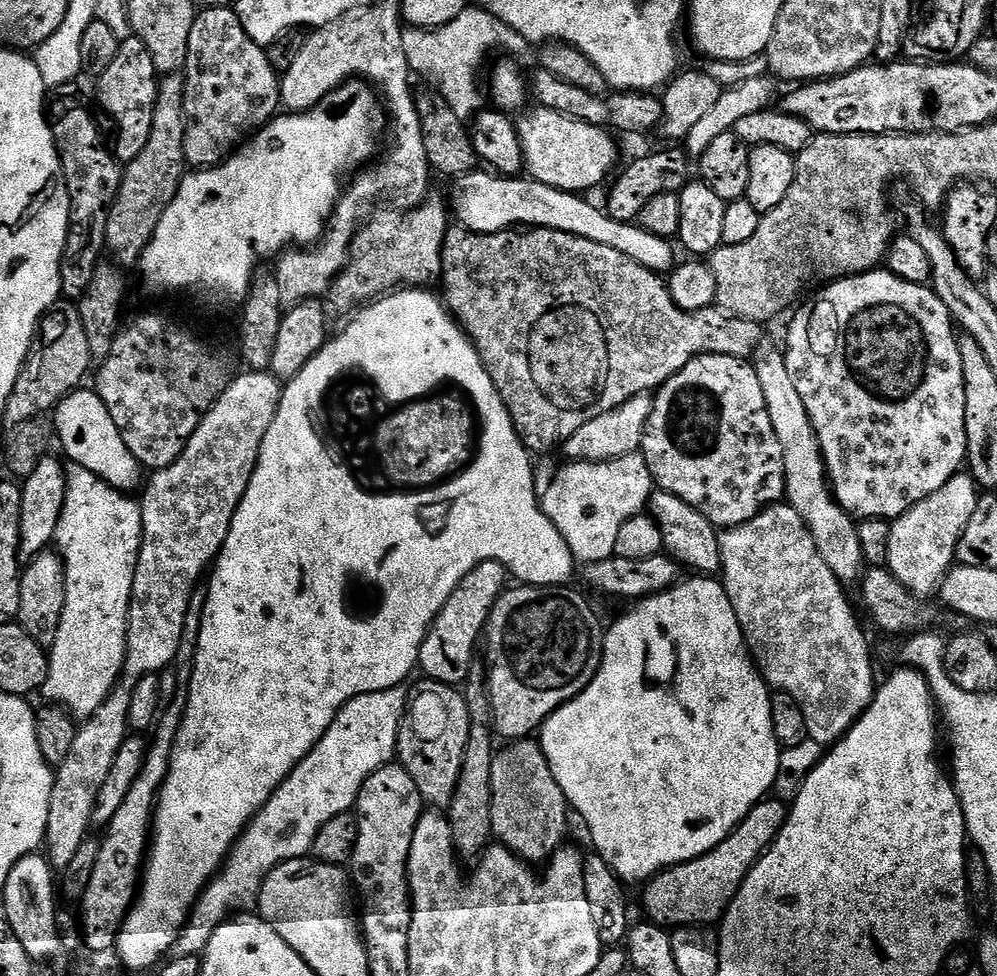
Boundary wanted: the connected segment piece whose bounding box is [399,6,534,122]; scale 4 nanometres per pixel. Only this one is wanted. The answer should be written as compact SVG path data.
M479 6L464 8L462 14L458 14L458 18L454 18L454 22L446 22L446 26L437 28L408 26L399 35L402 38L402 46L406 46L406 58L411 71L415 75L417 72L418 75L425 76L432 83L429 85L438 89L446 102L450 104L451 110L454 110L458 114L458 118L465 122L475 120L476 115L483 112L486 107L486 84L485 81L484 84L480 81L480 75L484 72L484 63L487 62L491 52L504 52L500 54L507 54L516 62L525 62L524 60L530 59L531 56L533 59L534 56L534 45L526 38L522 38L522 34L518 34L518 30L514 30L514 26L506 26L506 22L502 22L502 18L496 18L494 14L490 14Z

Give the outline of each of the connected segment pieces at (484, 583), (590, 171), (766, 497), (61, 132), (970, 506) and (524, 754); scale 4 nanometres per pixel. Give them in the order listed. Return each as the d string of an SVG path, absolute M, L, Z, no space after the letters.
M484 560L450 594L442 610L428 627L420 647L419 671L429 680L460 686L473 675L472 659L476 656L476 643L485 635L492 608L500 600L509 583L510 573L501 560Z
M536 106L533 109L533 112L525 111L525 116L518 120L520 148L524 151L524 166L531 179L560 191L588 194L591 188L598 187L613 175L616 144L608 128L566 118L566 114L558 114L549 108Z
M695 356L689 364L682 366L682 370L678 370L678 374L674 374L663 386L656 389L652 396L650 422L646 422L644 431L642 455L646 466L650 466L653 485L659 491L669 492L682 498L682 502L694 506L718 530L742 526L753 520L765 508L771 508L772 505L781 503L786 496L787 477L784 475L782 442L778 442L778 434L774 434L774 426L770 424L766 397L762 394L762 382L758 382L755 367L747 359L738 356Z
M72 108L60 121L55 121L52 136L56 139L56 148L60 152L60 165L64 178L68 181L68 197L72 199L72 213L68 223L68 241L64 247L64 257L60 263L60 291L69 301L79 301L87 293L90 278L94 278L94 270L102 263L106 252L106 226L108 212L112 208L114 198L120 189L122 165L111 151L104 149L104 140L100 137L100 128L96 120L84 108Z
M958 474L942 486L942 490L934 490L930 498L922 498L906 514L902 514L898 519L891 521L892 530L890 532L890 554L888 555L887 569L902 582L904 586L918 597L932 598L932 595L941 591L944 578L948 571L957 563L956 547L966 530L966 522L974 514L974 510L980 504L981 493L978 491L976 479L970 474Z
M535 739L513 740L507 747L505 752L504 749L497 751L496 761L492 767L492 830L495 839L525 862L533 862L532 860L547 862L565 843L564 835L568 832L568 812L570 816L568 799L562 786L558 786L554 778L544 749Z

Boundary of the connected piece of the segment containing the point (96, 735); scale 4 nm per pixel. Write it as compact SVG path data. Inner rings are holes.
M244 370L241 373L241 376L239 373L233 379L228 389L217 398L212 409L202 418L198 430L194 430L190 442L186 442L186 450L182 450L182 454L170 466L155 469L149 475L152 477L149 480L147 477L143 485L144 497L139 497L138 500L142 510L142 542L134 574L132 602L128 611L128 653L124 659L124 671L106 702L94 715L87 717L79 725L74 747L70 749L66 762L62 762L55 769L46 837L46 857L53 869L63 870L70 866L78 846L82 846L82 842L89 839L94 802L98 802L98 790L102 790L102 782L106 782L106 774L110 774L114 757L122 747L122 742L130 735L128 711L134 686L138 686L142 678L161 673L173 663L175 655L178 654L186 612L190 610L191 595L194 594L196 584L205 579L206 573L215 565L220 555L230 526L234 522L234 514L250 486L250 478L256 469L266 430L270 430L270 422L274 422L278 414L281 381L277 380L271 371Z

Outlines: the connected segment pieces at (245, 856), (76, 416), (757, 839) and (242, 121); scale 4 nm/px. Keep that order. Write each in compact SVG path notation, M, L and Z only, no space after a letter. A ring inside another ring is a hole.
M404 686L387 688L355 696L341 706L330 730L322 734L314 750L302 758L299 766L268 799L264 809L248 823L228 853L224 867L204 887L204 893L176 940L177 957L203 954L218 926L241 914L251 913L259 905L262 886L279 864L307 857L314 846L314 838L318 838L318 830L322 830L330 818L355 809L366 778L397 759L396 743L409 695L409 689Z
M77 390L69 394L54 409L54 436L64 447L63 455L72 464L81 464L90 474L102 478L119 492L135 493L141 487L142 465L130 454L126 442L122 442L122 434L118 426L114 426L114 418L110 418L110 410L106 410L106 402L95 390Z
M765 798L714 850L684 864L673 864L652 877L643 885L644 912L648 915L645 917L661 926L719 925L750 869L778 838L788 820L789 809L783 800Z
M231 7L210 8L206 11L203 9L197 13L194 26L190 30L184 77L184 113L187 115L184 149L186 162L194 168L215 167L223 163L238 145L277 115L282 102L280 78L269 62L267 51L263 45L250 38L235 9Z

